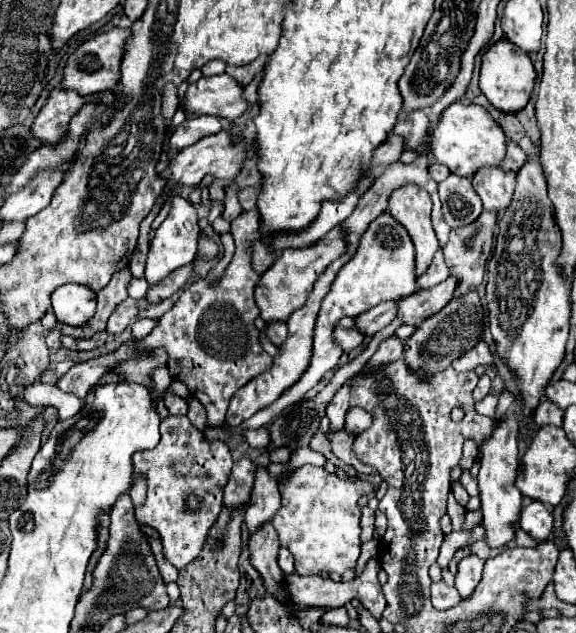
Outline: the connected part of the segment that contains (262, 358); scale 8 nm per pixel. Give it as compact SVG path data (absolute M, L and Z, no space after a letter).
M258 210L242 212L234 218L230 232L236 240L236 254L222 278L214 282L204 278L190 284L148 336L132 338L136 356L152 348L166 348L172 378L184 382L190 394L202 402L208 412L210 428L224 424L228 402L234 392L252 378L268 372L274 364L272 356L262 348L260 330L254 324L260 314L254 302L258 272L252 268L252 240L262 240Z

